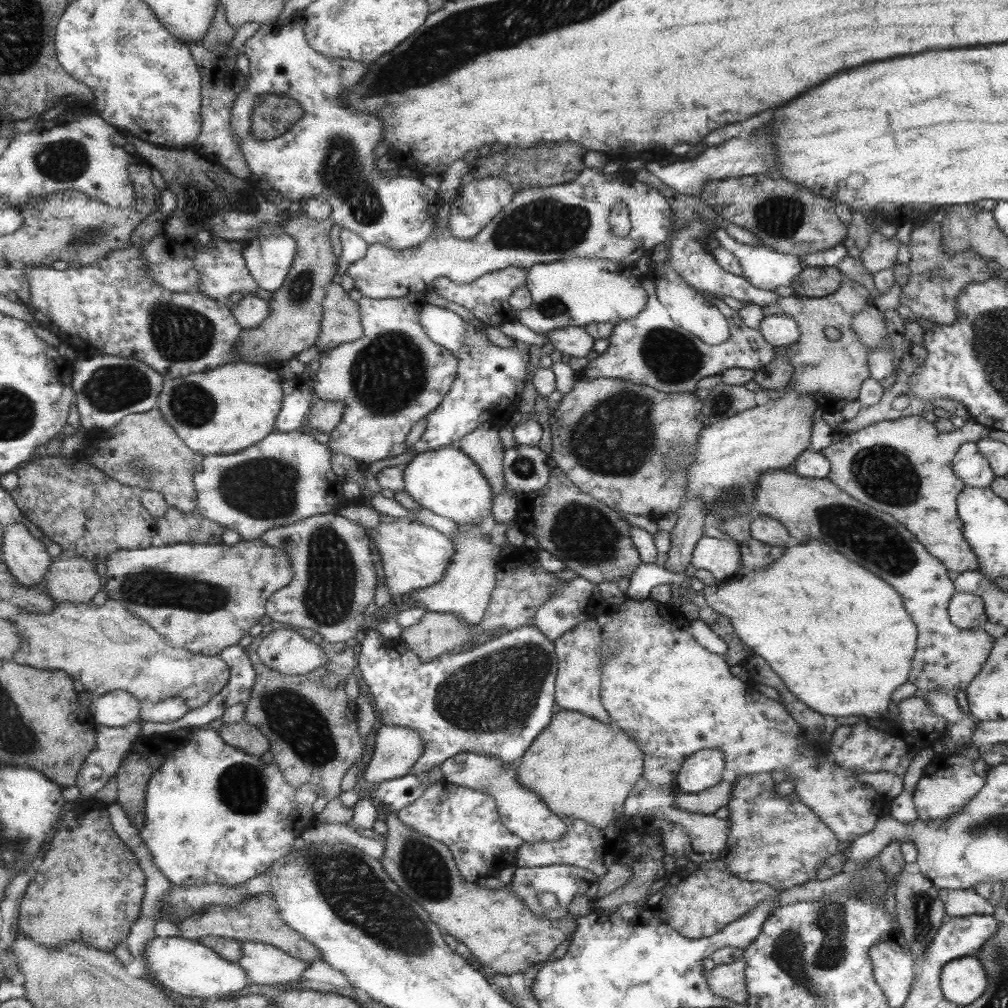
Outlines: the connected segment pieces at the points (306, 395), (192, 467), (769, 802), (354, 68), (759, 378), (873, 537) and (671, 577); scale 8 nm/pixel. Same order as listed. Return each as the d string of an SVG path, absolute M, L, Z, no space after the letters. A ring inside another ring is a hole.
M302 378L286 380L283 390L283 410L280 411L280 416L276 419L276 430L280 432L300 430L308 412L311 412L312 392L306 386L306 382L302 382Z
M159 409L131 414L113 429L96 429L92 431L89 444L82 451L80 458L87 459L96 469L107 472L116 480L123 481L128 486L141 490L156 490L164 496L169 507L180 509L182 512L192 512L198 507L198 493L195 489L195 475L200 469L204 455L193 452L190 447L182 442L182 438L167 423L166 418Z
M770 773L736 777L729 811L729 838L719 860L743 880L769 884L780 891L798 887L816 876L818 869L842 844L821 818L800 801L798 793L779 796Z
M296 14L266 23L254 35L244 42L244 54L250 60L250 73L246 78L246 89L238 90L239 98L235 100L235 108L231 114L231 124L236 137L240 138L248 164L251 166L251 180L260 190L278 192L288 206L297 205L308 199L326 200L331 206L331 219L334 223L355 232L369 245L385 244L390 249L404 250L420 246L427 242L432 234L432 218L438 212L438 202L434 189L430 190L423 180L418 178L400 178L386 180L384 174L376 170L376 162L372 156L374 146L384 138L382 120L370 114L356 114L340 96L346 88L356 86L364 74L366 66L354 60L344 58L332 59L324 56L318 49L312 48ZM262 95L280 95L294 99L304 109L305 117L291 126L288 132L282 133L270 142L258 140L252 136L251 117L256 99Z
M780 350L772 363L755 371L753 382L762 391L787 390L792 375L794 375L794 369L791 362L787 358L785 350Z
M782 469L764 473L754 496L756 504L752 506L752 511L730 517L716 527L740 544L751 538L751 522L755 515L775 517L787 527L795 543L818 539L843 553L848 560L877 573L899 592L907 611L919 625L919 650L916 651L908 682L912 682L922 693L936 687L954 697L958 690L967 692L990 658L995 639L984 630L965 631L951 620L950 601L955 595L955 582L948 577L943 562L920 544L901 521L891 513L862 504L828 478L813 479Z
M640 562L636 572L630 576L629 582L630 585L624 593L632 601L649 599L652 588L660 584L686 584L698 592L705 589L704 583L696 576L686 579L685 573L672 573L656 563L646 564L646 562Z

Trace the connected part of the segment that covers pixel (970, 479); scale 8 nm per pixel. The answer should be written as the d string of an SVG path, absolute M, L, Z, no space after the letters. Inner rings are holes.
M976 442L964 443L955 456L954 471L964 480L966 486L972 488L989 487L995 480L995 474L988 460L979 452Z

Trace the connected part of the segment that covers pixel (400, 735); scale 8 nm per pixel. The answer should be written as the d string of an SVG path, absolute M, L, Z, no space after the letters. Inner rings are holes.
M382 724L376 736L374 755L363 776L368 784L406 776L425 750L423 737L414 728Z

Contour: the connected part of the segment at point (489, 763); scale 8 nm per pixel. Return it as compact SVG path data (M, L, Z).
M463 753L448 759L441 768L443 780L476 789L478 792L491 793L495 798L502 816L502 822L515 836L522 837L526 844L555 842L566 836L568 828L534 791L530 791L518 779L518 762L504 763L496 756L476 753Z

